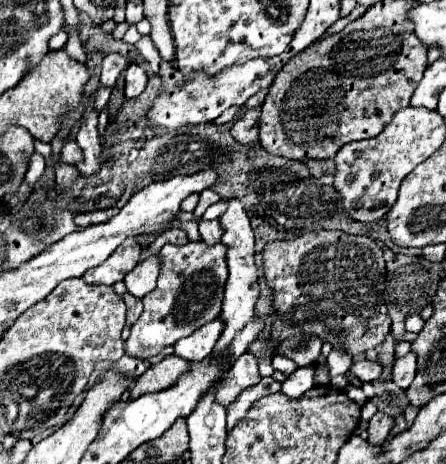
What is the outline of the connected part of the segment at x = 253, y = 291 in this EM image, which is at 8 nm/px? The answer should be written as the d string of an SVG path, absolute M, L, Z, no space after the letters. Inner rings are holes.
M224 200L228 204L228 210L224 212L224 216L220 216L220 222L224 226L224 236L222 236L222 244L228 246L228 280L226 280L226 290L224 290L224 302L222 302L222 314L220 318L224 318L224 332L222 338L218 340L214 352L222 352L234 338L234 334L238 330L242 330L252 318L254 318L254 304L256 298L260 294L258 288L258 268L254 264L254 232L250 228L250 218L246 214L246 210L242 208L242 204L238 200Z

